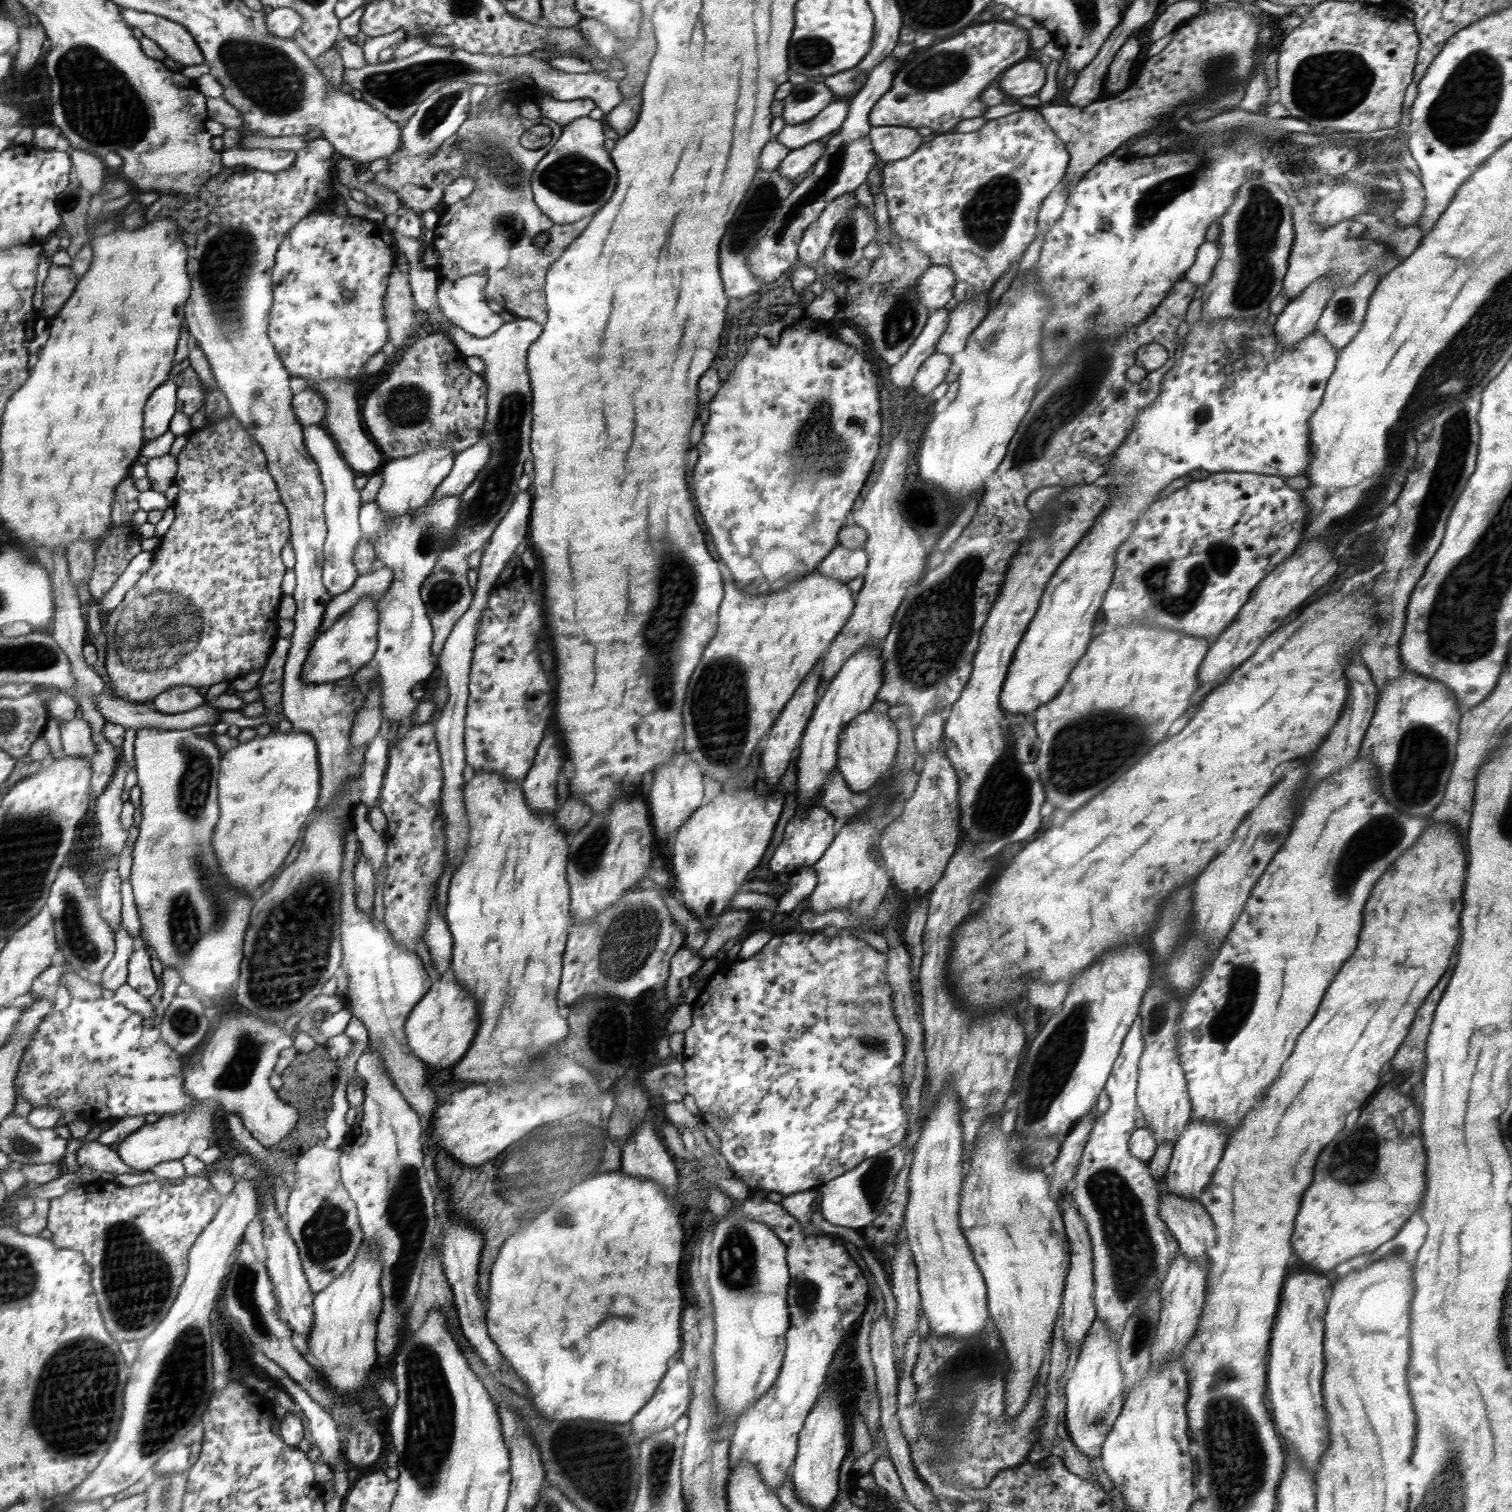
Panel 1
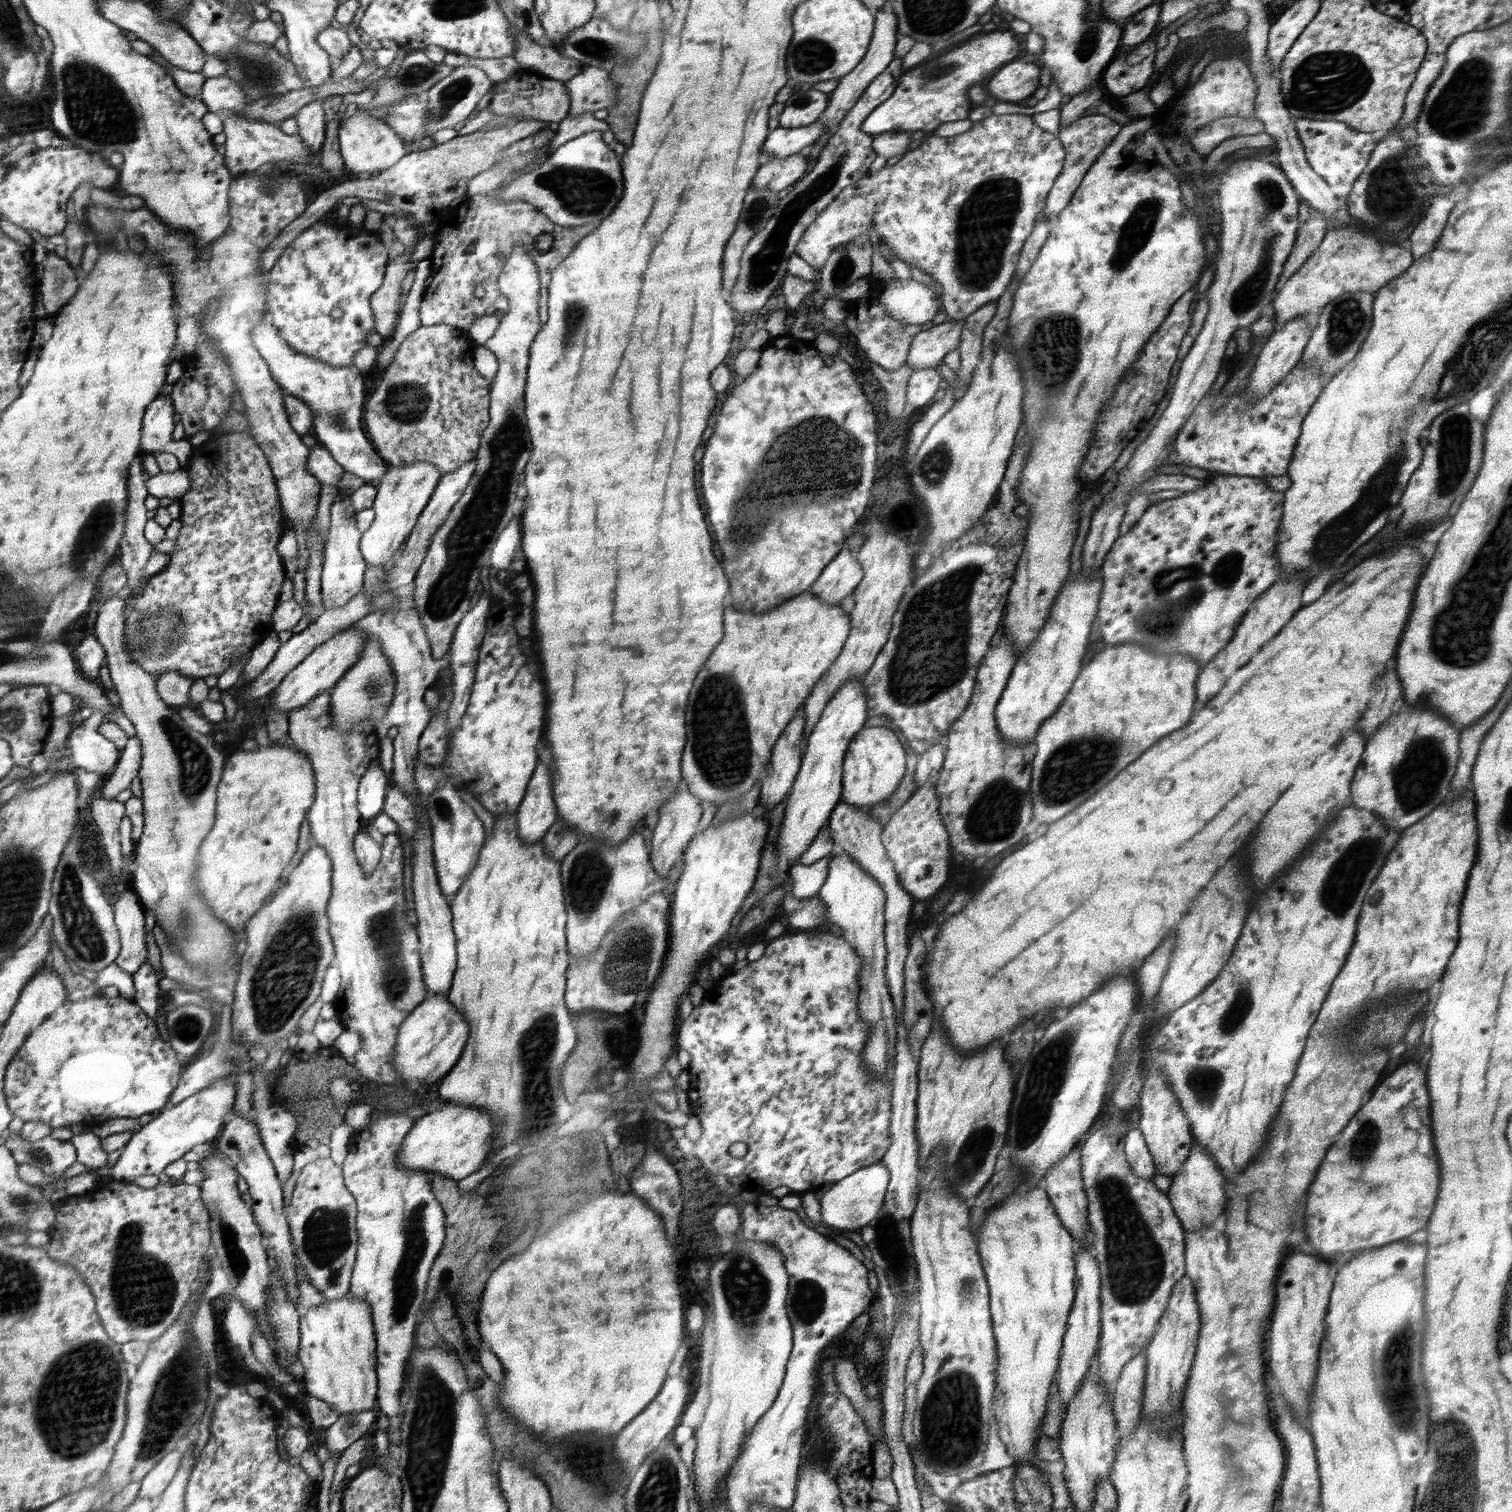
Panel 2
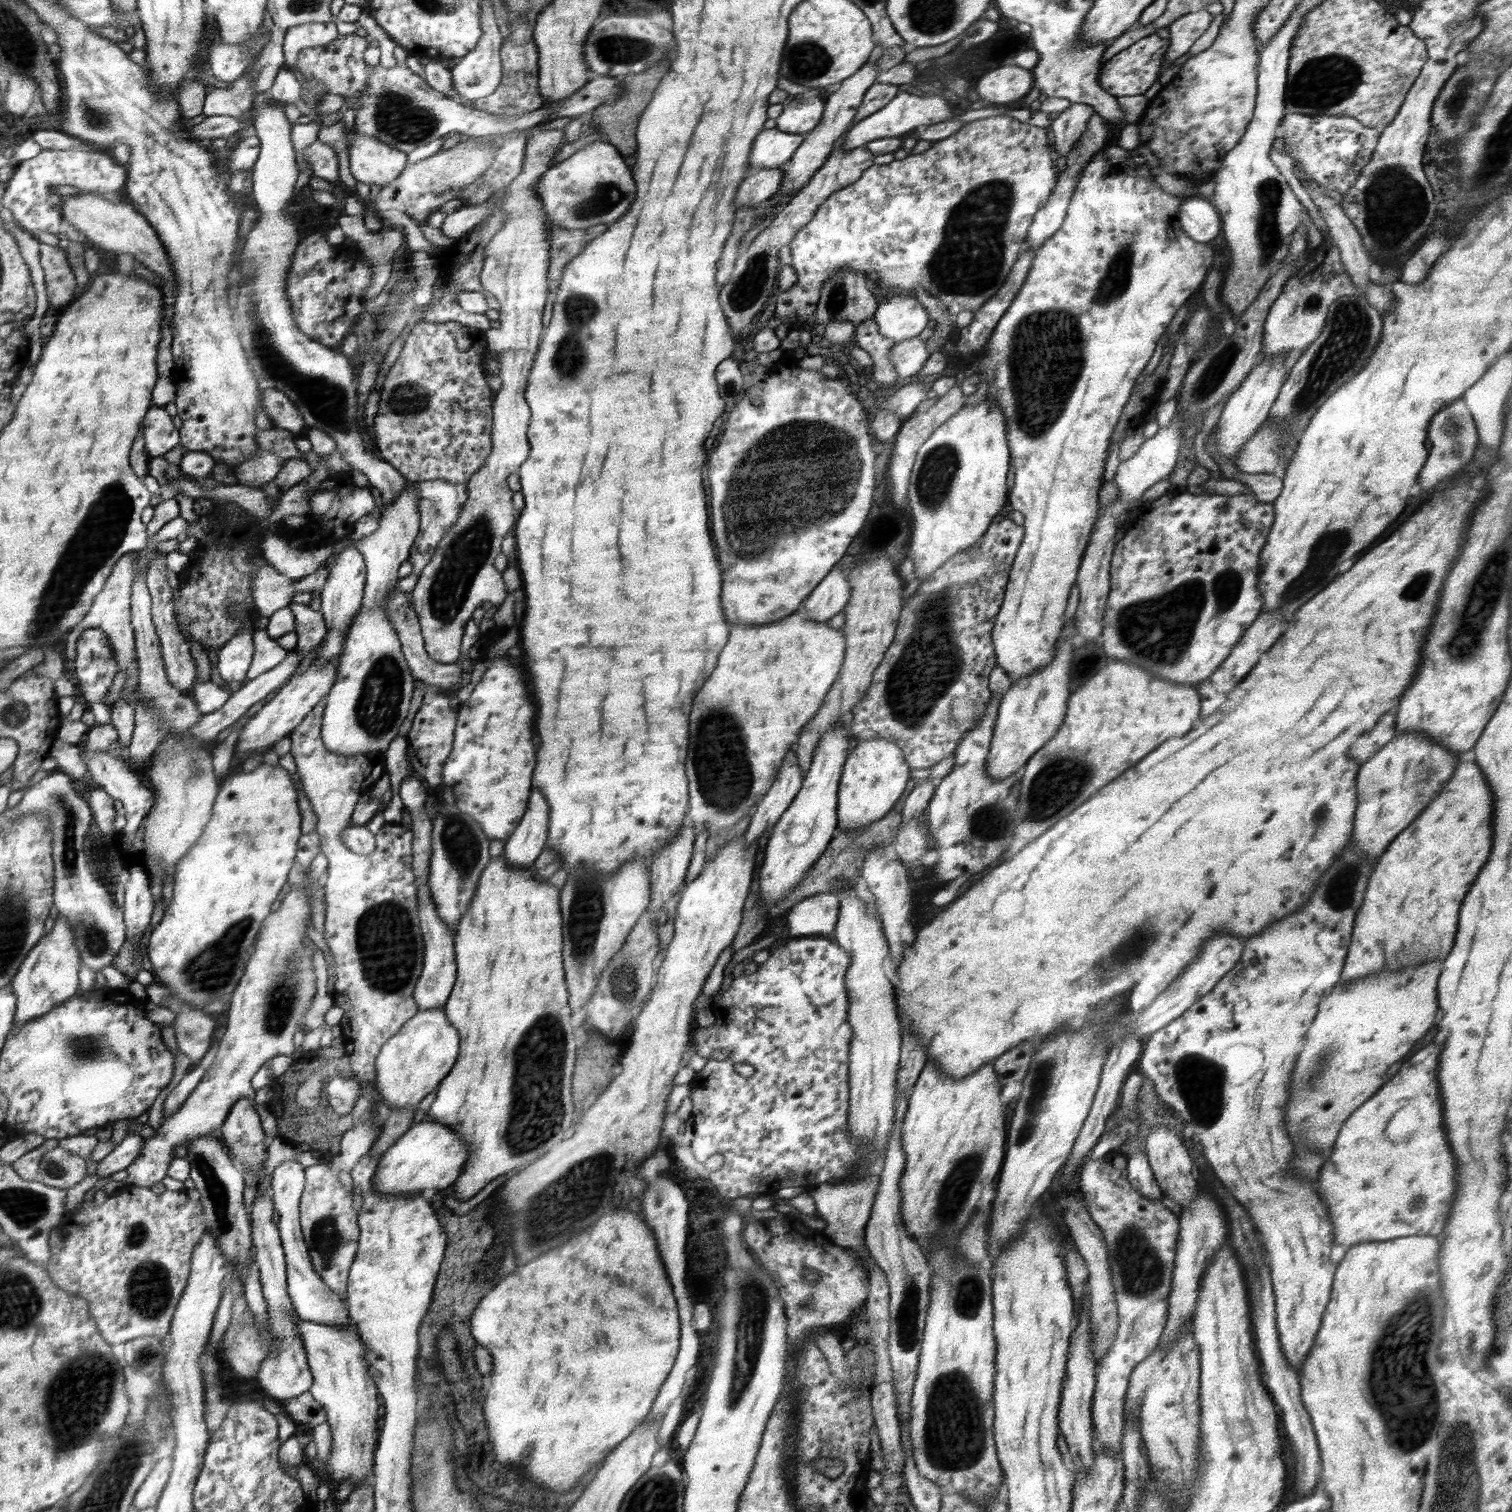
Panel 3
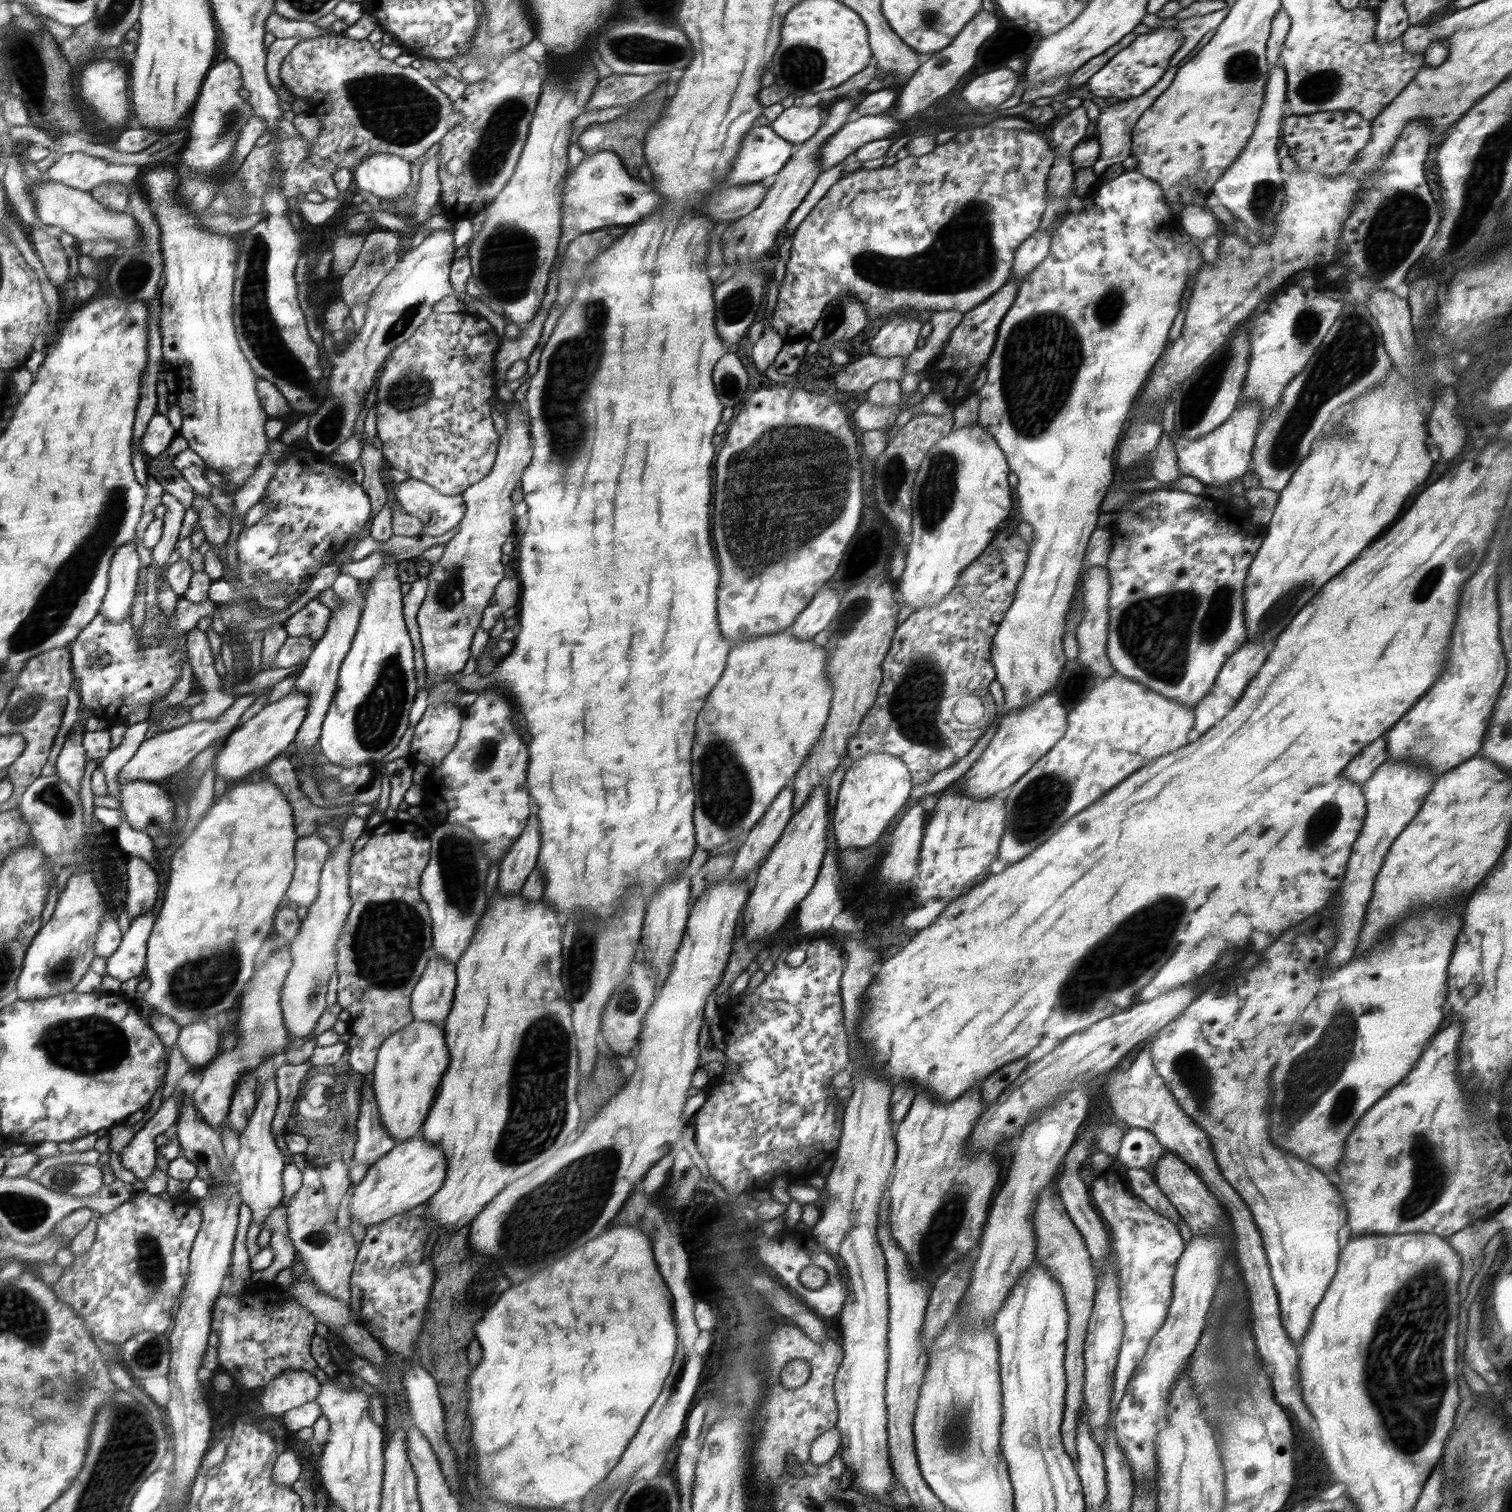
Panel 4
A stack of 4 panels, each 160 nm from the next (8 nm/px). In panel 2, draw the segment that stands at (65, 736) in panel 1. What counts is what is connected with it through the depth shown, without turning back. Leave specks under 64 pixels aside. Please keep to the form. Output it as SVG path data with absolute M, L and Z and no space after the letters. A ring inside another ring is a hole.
M93 711L88 719L84 719L80 725L73 727L66 742L66 751L69 759L75 766L75 770L97 772L104 776L104 781L110 777L118 763L119 751L115 744L102 736L97 730L106 721L104 711Z

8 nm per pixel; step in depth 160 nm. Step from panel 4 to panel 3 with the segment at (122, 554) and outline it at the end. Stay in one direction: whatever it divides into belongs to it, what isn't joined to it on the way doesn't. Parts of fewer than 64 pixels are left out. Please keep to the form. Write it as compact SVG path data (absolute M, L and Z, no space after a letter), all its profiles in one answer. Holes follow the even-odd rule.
M133 553L122 555L117 560L116 566L113 568L113 574L109 576L108 582L105 583L101 594L94 600L90 612L86 614L82 624L76 625L68 635L64 638L63 647L64 654L69 662L76 660L76 641L78 636L88 628L98 628L108 636L108 644L112 648L112 654L116 658L116 663L119 664L119 676L123 684L127 684L128 680L133 677L134 672L138 670L137 665L137 648L136 648L136 633L132 624L132 592L133 583L135 582L135 556Z

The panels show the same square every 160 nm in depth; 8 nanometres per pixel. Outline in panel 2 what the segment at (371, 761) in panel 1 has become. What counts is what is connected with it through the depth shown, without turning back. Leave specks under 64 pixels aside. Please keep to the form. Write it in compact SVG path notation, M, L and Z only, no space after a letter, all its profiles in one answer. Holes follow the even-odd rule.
M374 762L363 775L361 786L358 787L358 812L362 813L362 818L370 822L383 811L390 783L391 780L386 777L380 762Z

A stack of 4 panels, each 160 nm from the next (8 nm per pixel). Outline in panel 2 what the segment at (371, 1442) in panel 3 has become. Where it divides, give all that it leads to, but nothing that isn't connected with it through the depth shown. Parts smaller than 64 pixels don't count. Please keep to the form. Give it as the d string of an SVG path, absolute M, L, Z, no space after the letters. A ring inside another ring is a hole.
M352 1290L340 1300L325 1300L303 1311L300 1319L298 1360L304 1366L304 1392L326 1401L340 1414L372 1410L376 1404L376 1335L372 1311L365 1300L356 1300Z

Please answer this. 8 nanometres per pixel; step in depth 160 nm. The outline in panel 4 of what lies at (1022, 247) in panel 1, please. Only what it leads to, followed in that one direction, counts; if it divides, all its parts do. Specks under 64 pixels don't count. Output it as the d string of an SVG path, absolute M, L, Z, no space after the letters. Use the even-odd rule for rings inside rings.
M985 127L964 128L951 134L948 143L937 146L930 153L914 157L909 155L892 166L882 166L876 170L860 169L850 176L840 177L830 187L822 200L814 206L792 236L792 247L786 265L786 277L778 289L776 306L769 314L769 324L783 336L786 344L802 336L810 336L812 330L820 320L824 308L834 302L838 296L854 296L861 300L867 312L867 322L874 322L876 318L900 315L904 310L916 312L936 312L940 310L957 310L965 313L977 307L981 302L987 301L999 288L1002 288L1011 278L1013 260L1017 248L1033 232L1038 229L1042 214L1046 211L1046 181L1054 161L1054 153L1047 139L1039 132L1030 132L1026 129L1000 129Z

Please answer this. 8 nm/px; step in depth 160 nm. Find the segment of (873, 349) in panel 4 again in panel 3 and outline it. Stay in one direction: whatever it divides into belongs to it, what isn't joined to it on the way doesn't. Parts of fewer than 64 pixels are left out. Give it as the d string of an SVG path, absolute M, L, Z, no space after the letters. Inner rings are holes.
M910 293L890 295L877 306L873 319L882 336L902 342L918 336L928 326L928 311Z

